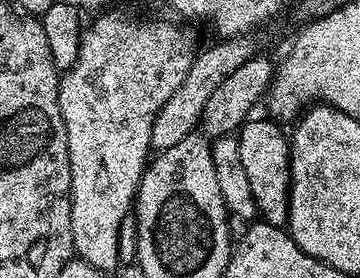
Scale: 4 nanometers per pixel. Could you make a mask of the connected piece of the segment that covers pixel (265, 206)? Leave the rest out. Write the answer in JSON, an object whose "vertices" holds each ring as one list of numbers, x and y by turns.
{"vertices":[[250,118,241,125,236,137,239,146,239,162,247,173,251,194,257,203,260,219,272,228,284,229,289,223,289,186,291,183,291,144,281,137,280,123,272,119]]}

